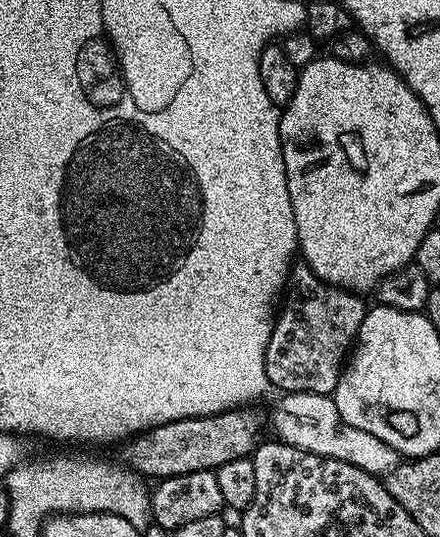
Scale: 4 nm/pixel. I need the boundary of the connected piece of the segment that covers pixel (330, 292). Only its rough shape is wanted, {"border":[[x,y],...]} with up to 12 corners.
{"border":[[300,262],[266,346],[281,393],[332,396],[366,311]]}

